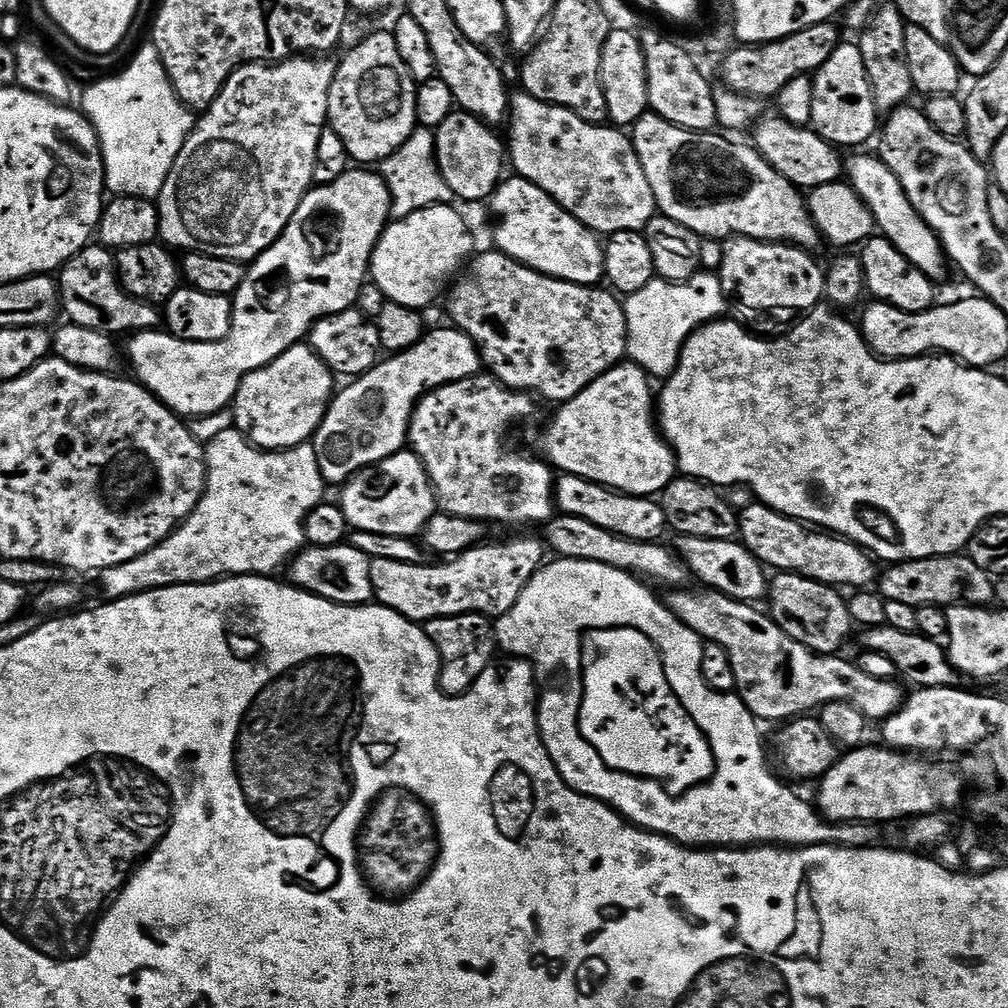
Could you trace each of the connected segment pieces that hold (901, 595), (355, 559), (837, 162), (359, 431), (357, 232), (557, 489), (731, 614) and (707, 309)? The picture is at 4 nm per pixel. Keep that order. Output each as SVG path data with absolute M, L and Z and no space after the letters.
M967 554L955 556L931 556L921 560L892 562L879 573L878 591L885 601L900 602L917 608L949 609L957 604L969 604L975 608L991 605L996 596L993 577L981 570Z
M350 542L321 548L305 546L287 565L287 579L304 592L321 596L335 604L366 604L373 599L370 582L372 561L372 557L362 554L362 550Z
M772 114L768 118L761 119L755 125L754 147L762 154L762 158L766 158L766 162L770 162L770 166L774 166L774 170L778 170L778 174L782 174L782 178L801 190L834 184L841 179L846 164L842 156L840 160L841 153L837 145L823 140L811 127L799 128L786 122L779 114Z
M455 326L448 328L436 328L425 331L424 336L410 350L398 352L381 359L376 367L364 373L363 376L353 379L349 388L344 388L333 395L328 412L320 423L320 429L316 431L310 443L318 454L318 468L322 470L322 478L325 485L343 486L364 468L372 464L382 462L393 456L395 452L405 451L408 444L408 427L412 421L412 415L416 404L426 395L440 388L444 384L453 384L465 379L464 372L464 344L469 343L468 336Z
M356 166L351 170L344 172L342 178L334 178L334 182L330 182L329 184L318 184L309 188L308 193L302 198L298 210L294 210L294 218L290 218L286 230L282 230L280 237L275 240L275 242L273 242L257 260L251 261L251 263L247 265L242 286L238 286L236 295L231 297L232 325L230 326L230 334L218 342L210 342L209 344L189 344L187 340L179 340L177 336L173 336L172 333L167 330L137 332L129 339L132 341L128 344L128 360L132 363L133 372L131 372L131 375L135 377L142 387L147 388L152 395L157 396L171 412L176 413L176 415L181 418L212 416L215 412L225 411L225 409L235 401L236 395L238 394L238 386L242 382L242 378L246 378L246 374L250 374L254 370L258 370L262 366L274 362L274 358L278 358L286 350L290 350L294 345L301 343L322 318L333 316L339 312L345 312L347 308L355 305L358 294L362 290L362 286L369 279L374 250L382 238L385 228L388 227L392 219L392 199L390 198L390 190L386 186L386 182L379 171L365 170L363 167Z
M561 475L554 484L554 504L563 515L584 518L610 534L638 542L656 542L668 528L668 519L662 506L646 496L628 496L625 492L616 492L612 488L603 488L589 480L577 476Z
M672 590L667 593L666 603L668 608L690 630L699 634L700 639L722 646L726 654L730 654L730 664L734 666L734 678L736 679L736 692L744 705L752 711L757 721L780 720L787 722L793 718L799 718L805 714L815 713L826 704L852 704L863 714L865 721L883 722L892 716L900 708L906 699L906 692L899 688L896 680L879 680L866 674L859 663L843 660L843 655L821 656L818 652L812 652L802 642L790 638L772 621L767 611L759 612L759 607L746 604L741 601L724 596L721 592L711 590L699 590L700 592L688 592L689 590Z
M701 270L688 280L675 284L672 280L653 278L623 301L628 335L627 359L640 367L649 377L667 378L678 366L684 344L702 327L725 315L730 301L724 295L719 275Z

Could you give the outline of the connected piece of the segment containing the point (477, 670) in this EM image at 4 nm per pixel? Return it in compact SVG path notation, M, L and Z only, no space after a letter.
M471 612L447 616L437 620L427 621L423 630L430 638L430 642L438 650L440 659L440 690L446 696L463 696L478 682L482 670L486 670L494 663L498 645L496 643L496 630L489 617Z

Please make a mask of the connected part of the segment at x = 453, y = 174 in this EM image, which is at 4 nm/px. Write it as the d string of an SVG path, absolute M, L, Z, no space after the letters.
M453 110L435 129L436 160L453 197L487 201L495 192L496 185L501 183L500 171L506 168L506 148L501 137L499 140L492 132L495 131L479 117L461 110Z

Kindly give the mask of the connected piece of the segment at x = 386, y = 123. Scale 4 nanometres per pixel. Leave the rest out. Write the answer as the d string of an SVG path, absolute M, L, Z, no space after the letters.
M391 31L372 32L336 65L328 95L328 124L342 138L349 157L360 166L376 166L400 149L416 131L418 82L406 70Z

